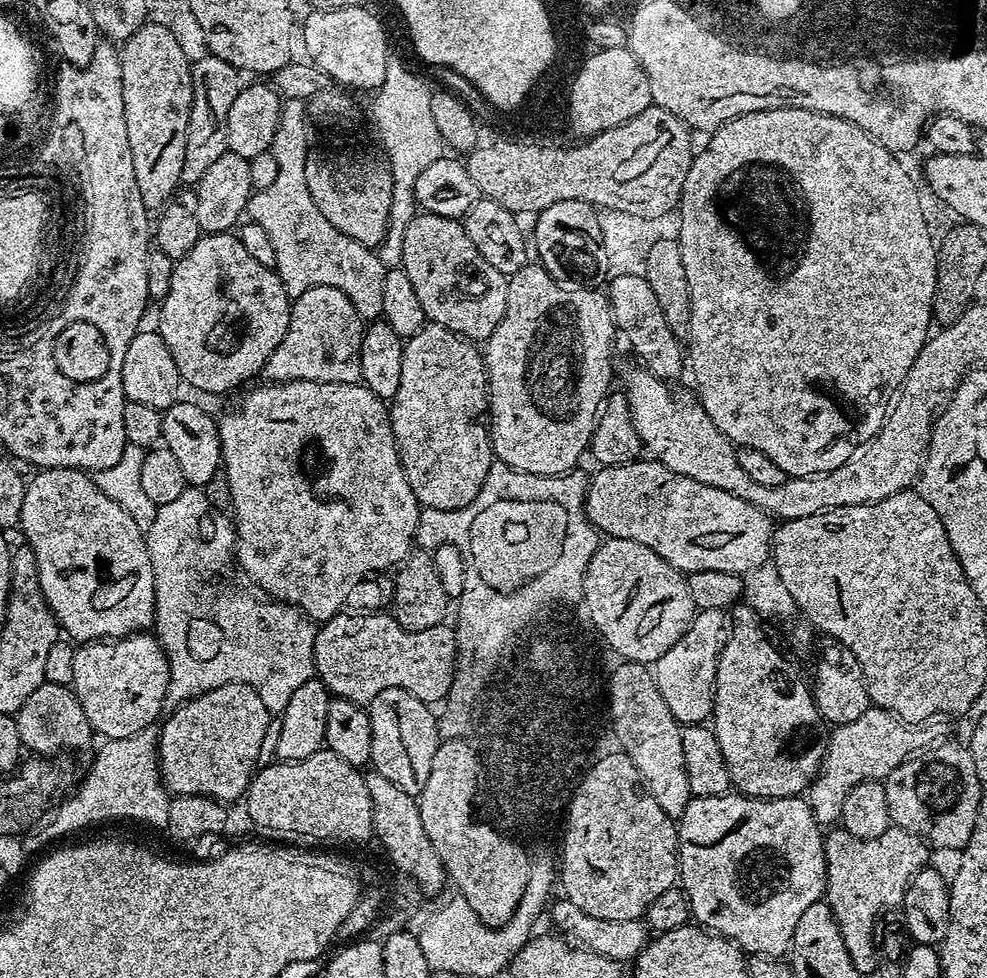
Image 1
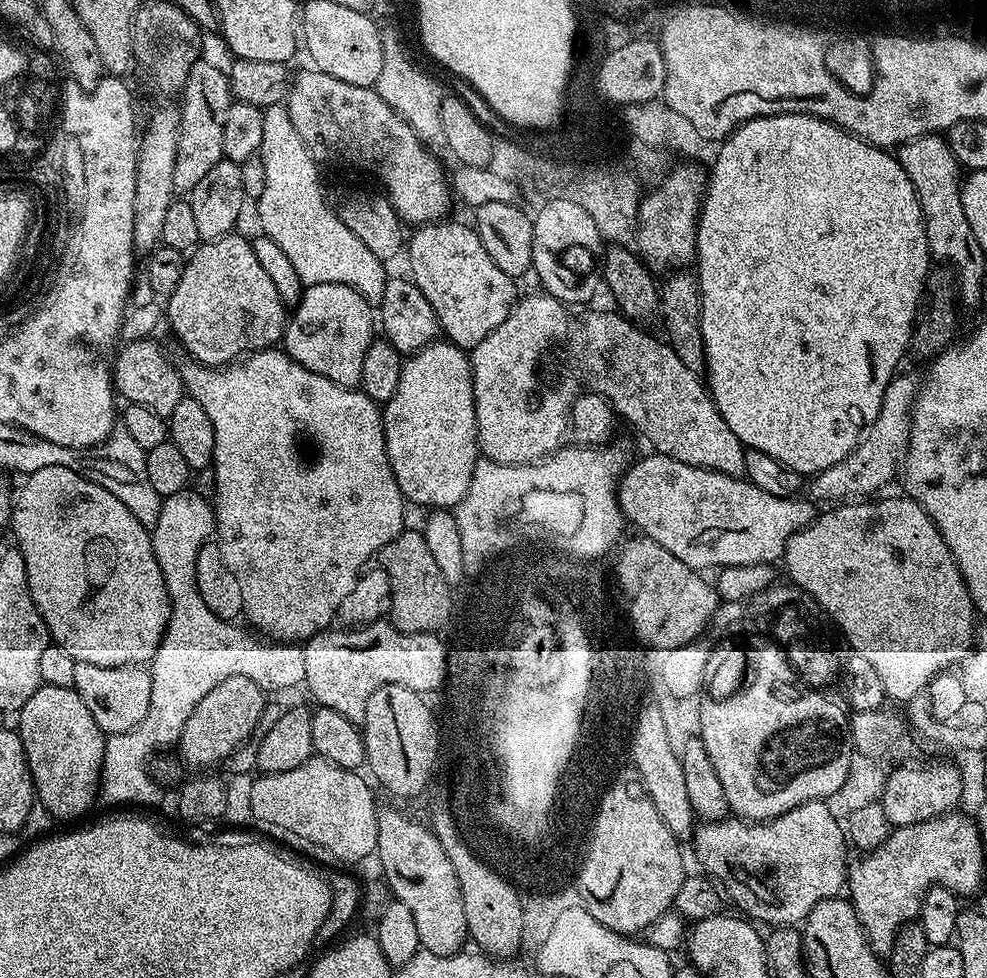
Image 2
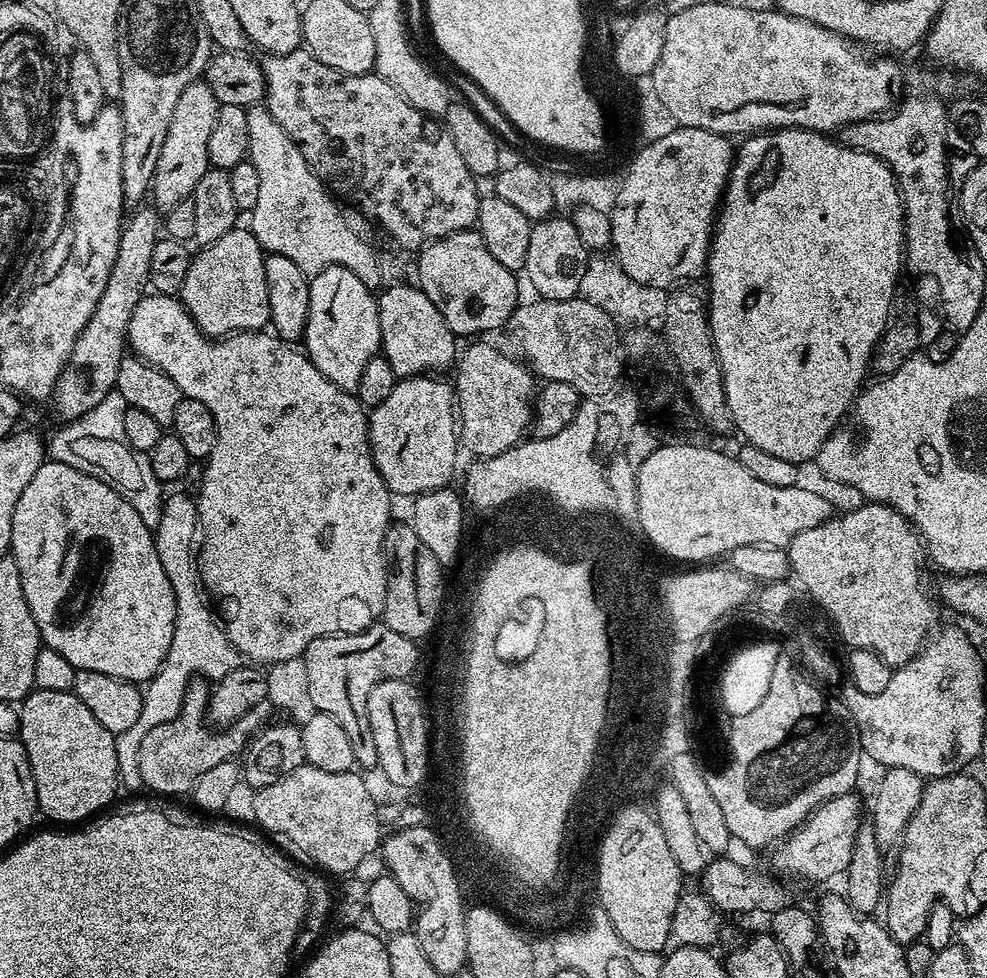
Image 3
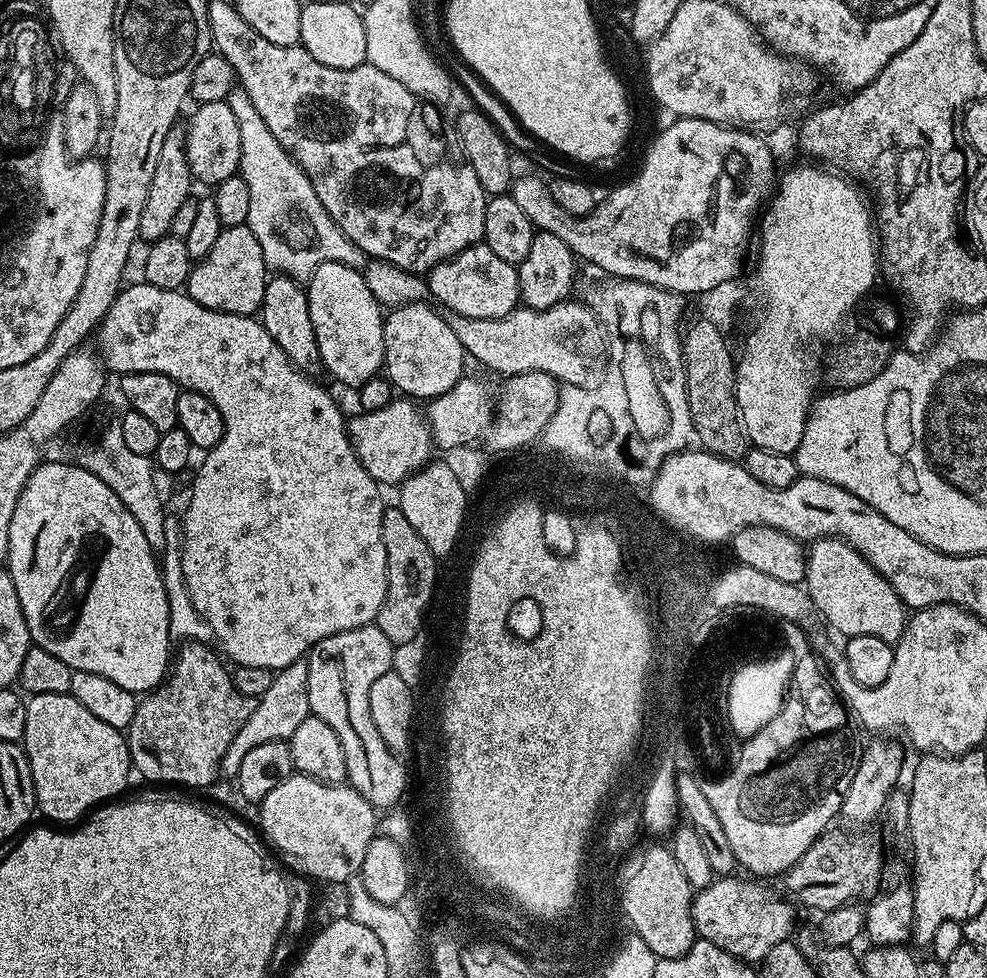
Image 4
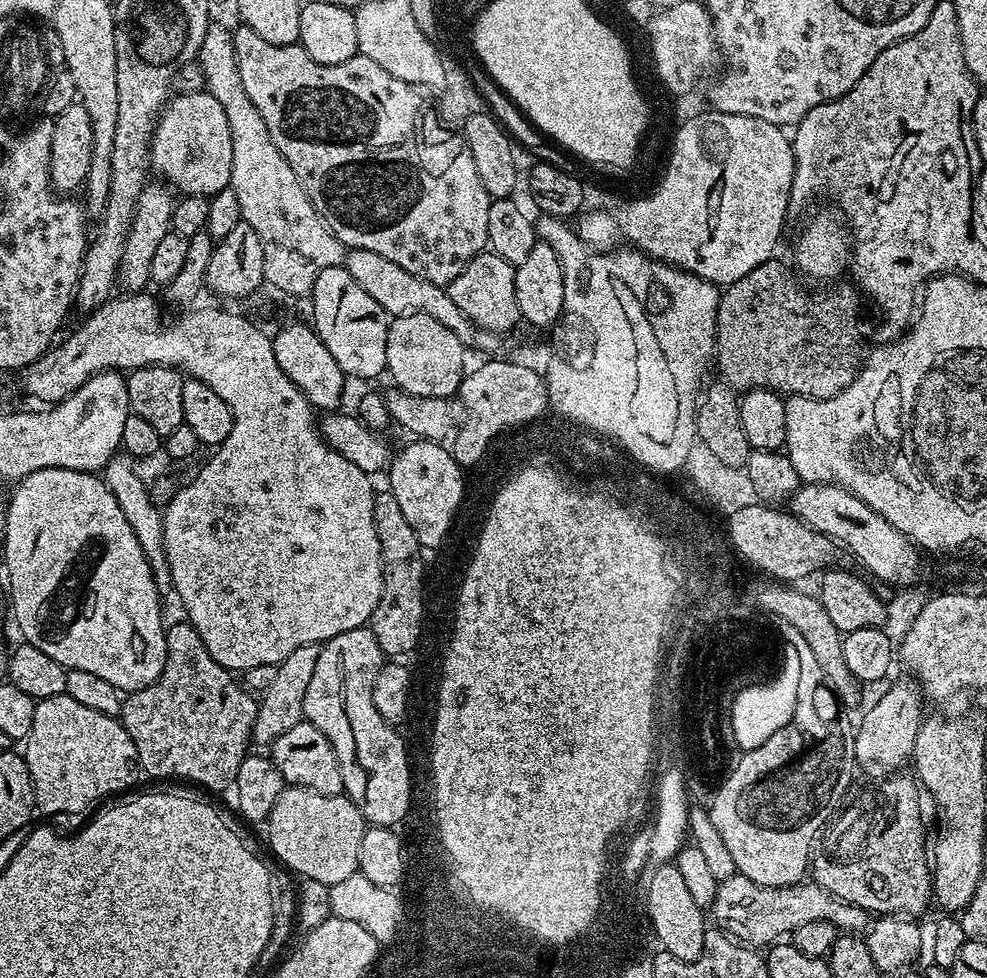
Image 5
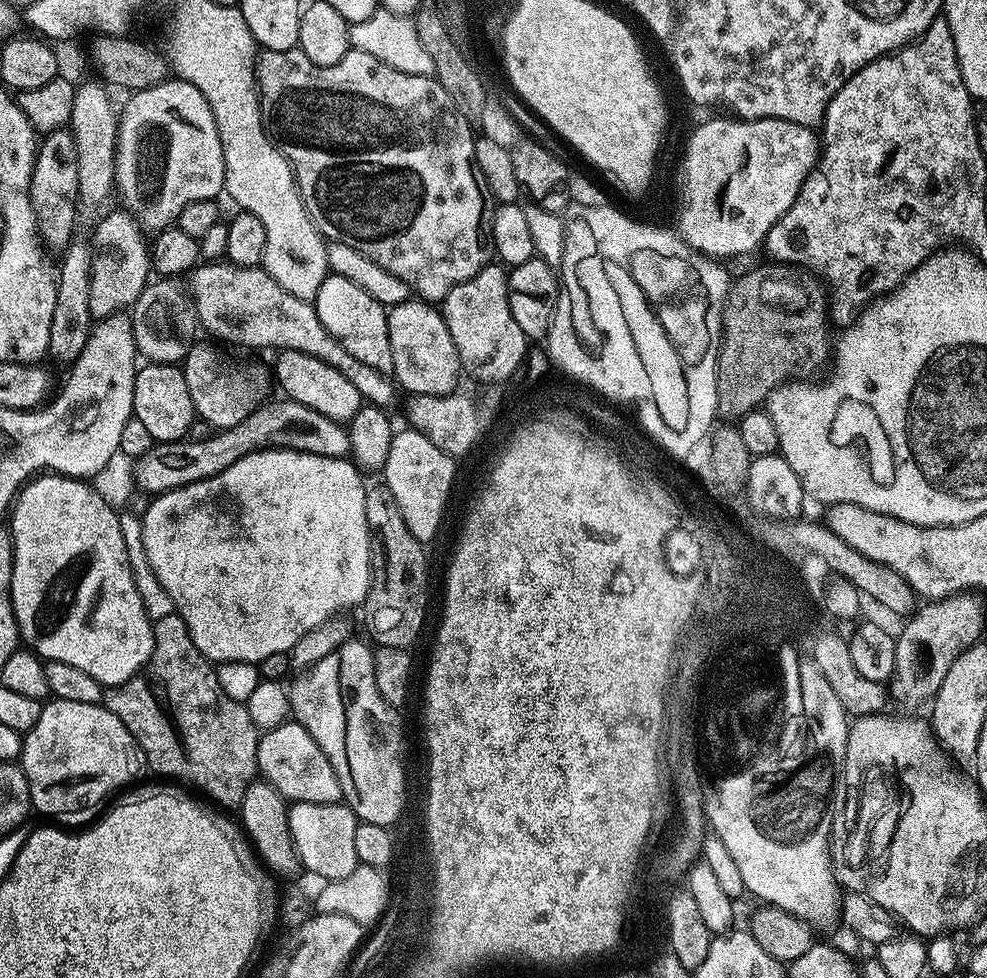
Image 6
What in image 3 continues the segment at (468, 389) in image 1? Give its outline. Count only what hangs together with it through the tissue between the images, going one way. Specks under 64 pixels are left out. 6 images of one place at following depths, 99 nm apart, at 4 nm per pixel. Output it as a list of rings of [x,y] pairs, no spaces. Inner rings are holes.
[[[432,374],[397,379],[386,402],[368,412],[368,441],[374,466],[393,497],[415,498],[449,487],[456,472],[458,413],[451,383]]]

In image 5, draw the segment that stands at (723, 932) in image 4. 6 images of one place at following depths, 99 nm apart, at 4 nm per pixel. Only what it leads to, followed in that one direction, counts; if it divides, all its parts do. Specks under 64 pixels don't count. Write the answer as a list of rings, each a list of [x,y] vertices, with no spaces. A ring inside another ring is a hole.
[[[739,874],[719,881],[710,916],[720,923],[717,925],[733,940],[745,946],[771,946],[796,932],[798,926],[806,926],[806,922],[830,922],[844,934],[863,933],[870,924],[870,914],[866,909],[839,900],[819,888],[815,882],[789,884],[787,888],[771,888],[756,884]]]

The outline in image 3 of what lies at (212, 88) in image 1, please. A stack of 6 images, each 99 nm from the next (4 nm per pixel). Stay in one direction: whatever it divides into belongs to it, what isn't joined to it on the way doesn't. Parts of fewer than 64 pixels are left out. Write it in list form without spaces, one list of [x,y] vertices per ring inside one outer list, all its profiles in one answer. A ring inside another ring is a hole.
[[[204,78],[195,80],[186,86],[186,90],[182,90],[178,106],[174,106],[174,115],[166,130],[166,142],[162,142],[162,154],[158,154],[158,166],[152,179],[150,200],[157,209],[167,210],[189,199],[202,174],[208,172],[210,134],[214,134],[214,126],[218,123],[220,106]]]

